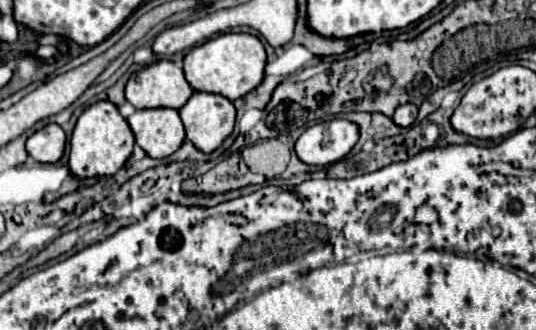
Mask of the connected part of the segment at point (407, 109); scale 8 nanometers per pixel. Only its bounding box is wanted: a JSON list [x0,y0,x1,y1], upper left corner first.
[392,104,418,128]

